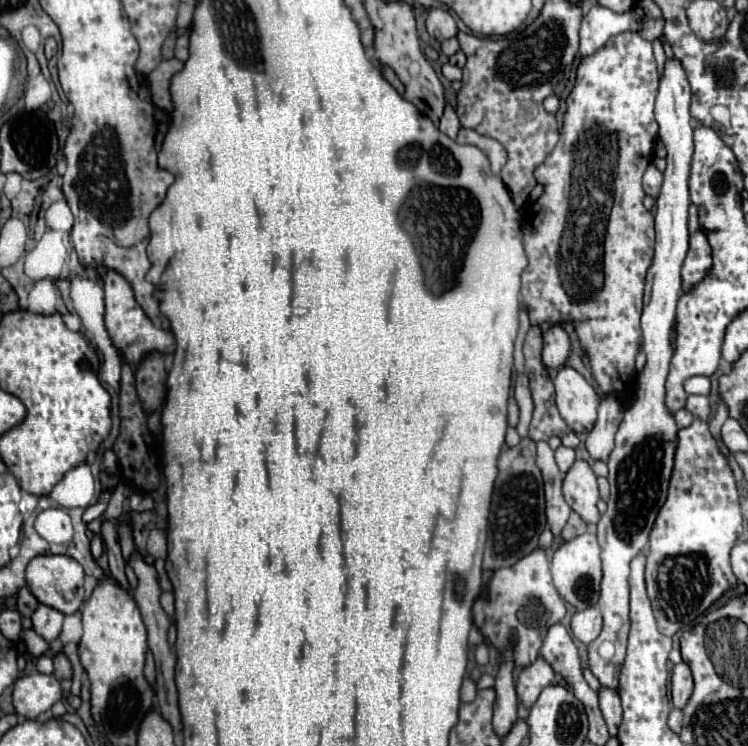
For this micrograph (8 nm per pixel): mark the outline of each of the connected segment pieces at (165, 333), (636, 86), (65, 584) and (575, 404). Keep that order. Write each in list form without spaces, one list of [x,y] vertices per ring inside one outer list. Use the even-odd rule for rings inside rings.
[[[109,271],[103,279],[103,287],[105,287],[105,327],[107,327],[113,347],[119,351],[119,355],[123,357],[125,363],[137,365],[137,363],[141,363],[143,355],[147,355],[151,351],[159,351],[159,353],[175,351],[175,337],[173,337],[171,329],[159,329],[145,317],[143,309],[137,305],[133,291],[123,275]]]
[[[627,31],[627,33],[619,33],[615,37],[611,37],[605,47],[601,51],[597,51],[591,57],[581,59],[579,67],[577,67],[577,81],[571,89],[571,93],[567,95],[567,111],[563,115],[563,133],[561,133],[561,141],[557,145],[557,149],[535,169],[535,179],[539,185],[543,185],[543,195],[535,201],[535,205],[531,207],[531,213],[527,213],[525,217],[525,229],[523,229],[523,241],[525,241],[525,253],[529,259],[527,269],[521,275],[523,287],[521,287],[521,303],[529,313],[529,321],[531,325],[541,325],[541,323],[573,323],[575,331],[579,335],[581,347],[587,351],[589,357],[589,365],[591,371],[599,383],[599,387],[609,393],[613,391],[621,403],[631,403],[633,395],[635,395],[635,355],[639,353],[641,347],[641,327],[639,327],[639,319],[641,319],[641,311],[643,311],[643,289],[645,289],[645,275],[647,269],[651,267],[651,257],[653,257],[653,247],[655,247],[655,229],[653,229],[653,215],[645,209],[643,199],[643,187],[641,187],[641,177],[645,173],[645,169],[653,163],[655,153],[653,153],[653,145],[657,139],[657,121],[653,117],[653,103],[655,103],[655,93],[657,93],[657,85],[659,85],[659,73],[657,73],[657,61],[653,57],[653,47],[651,41],[643,39],[637,31]]]
[[[41,555],[41,557],[31,559],[27,565],[25,579],[27,579],[31,593],[35,595],[35,599],[39,603],[49,605],[49,607],[61,611],[63,615],[73,615],[83,603],[85,573],[83,573],[83,567],[67,555]]]
[[[563,367],[555,377],[557,409],[571,431],[587,433],[597,419],[599,397],[595,389],[571,367]]]

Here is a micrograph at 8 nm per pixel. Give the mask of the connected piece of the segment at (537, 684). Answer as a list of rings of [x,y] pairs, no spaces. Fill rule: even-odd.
[[[539,657],[533,665],[525,667],[525,669],[519,673],[517,685],[515,685],[515,687],[517,687],[517,697],[519,697],[521,705],[523,705],[525,709],[529,709],[529,707],[537,701],[539,693],[541,693],[547,685],[553,683],[553,679],[555,679],[555,673],[553,673],[553,669],[549,667],[549,663],[547,663],[543,657]]]

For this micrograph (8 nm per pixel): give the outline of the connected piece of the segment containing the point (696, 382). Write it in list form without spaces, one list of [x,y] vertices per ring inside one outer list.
[[[689,377],[683,387],[687,389],[687,393],[707,395],[709,389],[711,389],[711,381],[709,381],[709,377]]]

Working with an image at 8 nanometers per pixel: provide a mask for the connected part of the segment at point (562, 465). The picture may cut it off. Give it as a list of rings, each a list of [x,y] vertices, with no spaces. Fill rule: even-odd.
[[[561,445],[561,447],[555,451],[555,461],[557,461],[557,465],[559,465],[559,471],[565,475],[567,469],[571,469],[571,465],[575,463],[575,451]]]

